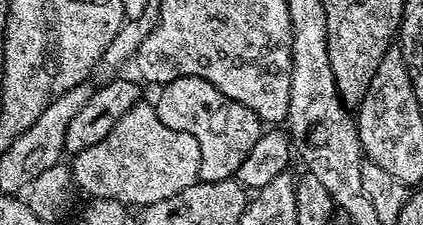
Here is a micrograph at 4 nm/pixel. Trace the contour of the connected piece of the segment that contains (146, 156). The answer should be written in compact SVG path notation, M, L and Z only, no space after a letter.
M152 104L131 107L99 139L72 158L73 183L93 199L119 201L126 207L144 207L179 195L183 187L191 187L201 173L201 148L190 133L175 131L159 119Z

